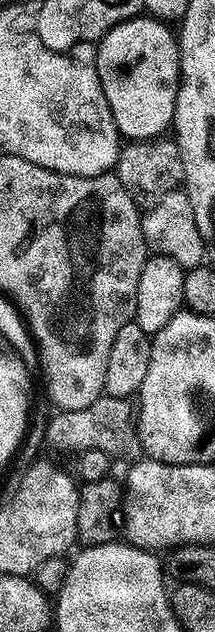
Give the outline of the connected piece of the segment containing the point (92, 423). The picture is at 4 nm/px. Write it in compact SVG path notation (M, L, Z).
M101 395L97 401L90 403L90 407L82 407L78 411L65 409L53 414L44 429L44 437L60 453L75 455L82 451L106 451L106 455L113 459L132 459L141 452L131 400Z

